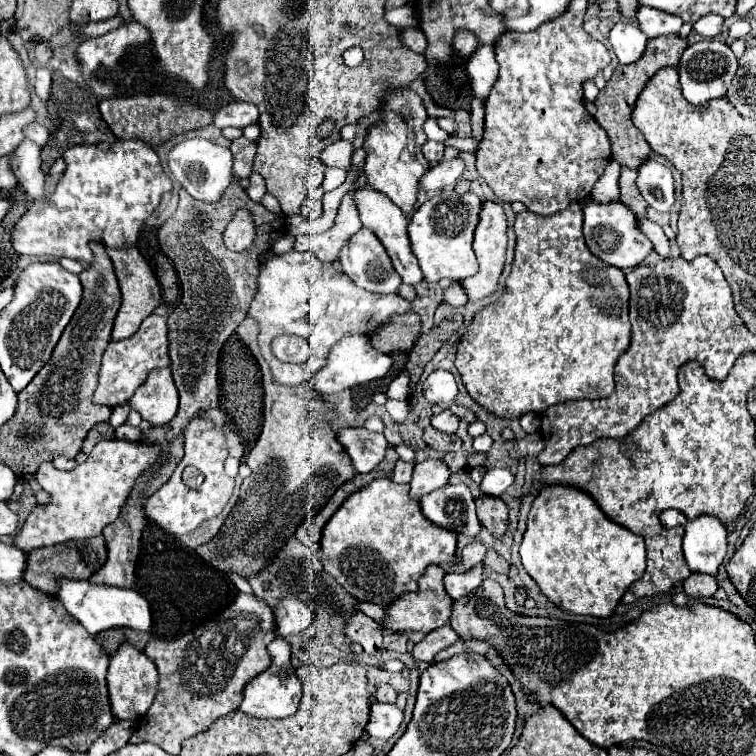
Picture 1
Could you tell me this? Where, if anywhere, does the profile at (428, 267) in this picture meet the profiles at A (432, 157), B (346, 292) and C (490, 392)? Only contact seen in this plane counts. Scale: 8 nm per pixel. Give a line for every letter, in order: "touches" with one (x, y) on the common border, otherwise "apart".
A: apart
B: apart
C: apart

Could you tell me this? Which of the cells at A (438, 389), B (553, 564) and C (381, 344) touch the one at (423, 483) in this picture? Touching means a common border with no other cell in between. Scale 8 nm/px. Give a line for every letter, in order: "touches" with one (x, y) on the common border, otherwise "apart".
A: apart
B: apart
C: apart

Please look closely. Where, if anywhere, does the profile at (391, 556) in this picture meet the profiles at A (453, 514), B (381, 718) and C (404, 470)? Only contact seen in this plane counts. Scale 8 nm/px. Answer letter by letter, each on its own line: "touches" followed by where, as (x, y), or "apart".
A: touches (432, 521)
B: apart
C: touches (396, 482)

